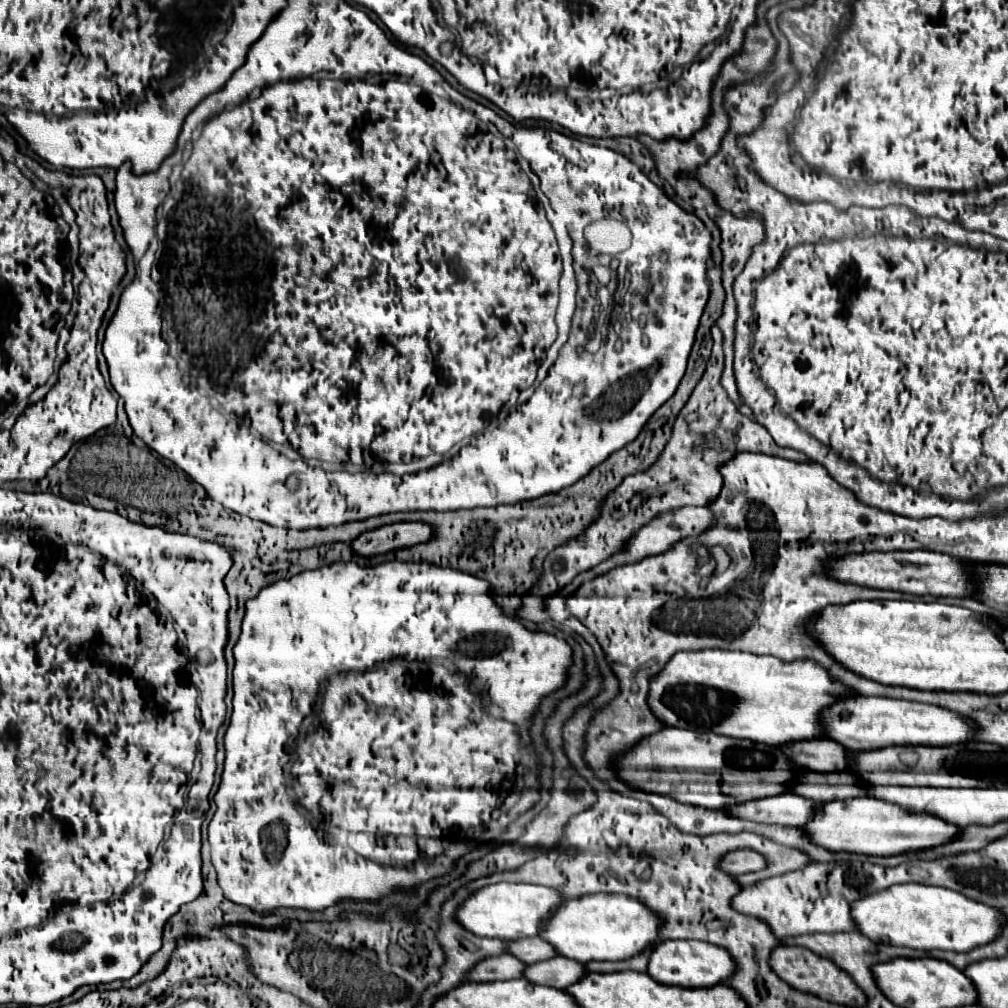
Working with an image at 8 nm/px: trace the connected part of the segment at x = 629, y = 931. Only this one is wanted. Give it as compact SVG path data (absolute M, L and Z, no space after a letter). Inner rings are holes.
M594 893L580 899L566 901L550 921L546 921L540 937L552 943L560 955L588 961L620 961L642 953L650 945L660 943L660 927L664 919L658 917L648 905L638 903L630 895Z

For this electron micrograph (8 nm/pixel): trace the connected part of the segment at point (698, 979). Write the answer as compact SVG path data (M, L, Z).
M668 939L662 941L650 955L648 975L658 983L680 987L714 987L732 977L736 969L734 957L720 945L694 939Z

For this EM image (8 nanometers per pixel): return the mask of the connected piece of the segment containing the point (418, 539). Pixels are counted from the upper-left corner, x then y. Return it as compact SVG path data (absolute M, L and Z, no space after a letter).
M394 523L362 533L358 539L352 541L352 547L356 553L370 557L392 549L426 543L432 539L432 535L434 529L428 523Z

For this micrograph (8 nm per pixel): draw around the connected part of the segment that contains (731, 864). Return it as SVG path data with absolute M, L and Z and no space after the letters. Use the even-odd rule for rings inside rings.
M740 849L740 851L732 851L728 855L724 855L724 859L720 861L722 871L730 873L730 875L742 875L742 873L754 873L766 867L766 859L754 851L754 849Z

